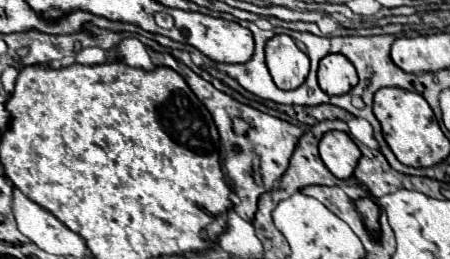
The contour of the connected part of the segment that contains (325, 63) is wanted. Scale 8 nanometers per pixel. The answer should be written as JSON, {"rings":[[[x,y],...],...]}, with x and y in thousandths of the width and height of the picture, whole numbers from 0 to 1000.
{"rings":[[[731,205],[709,236],[704,320],[731,367],[762,367],[793,328],[793,274],[758,205]]]}

